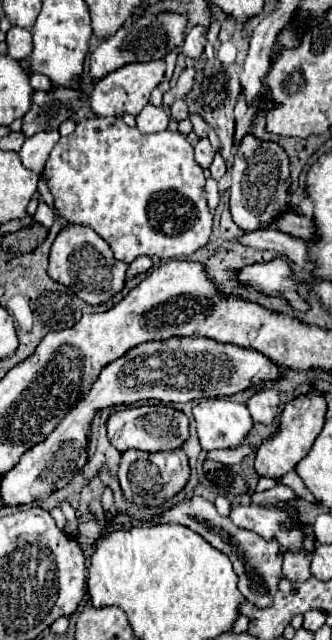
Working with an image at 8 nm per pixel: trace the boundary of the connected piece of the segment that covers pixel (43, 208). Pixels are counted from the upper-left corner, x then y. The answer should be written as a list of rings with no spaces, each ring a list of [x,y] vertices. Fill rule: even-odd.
[[[40,201],[40,203],[38,203],[38,209],[36,209],[36,213],[34,213],[34,221],[42,223],[46,229],[50,229],[50,225],[52,225],[52,221],[54,221],[54,211],[52,211],[52,207],[46,205],[44,201]]]

